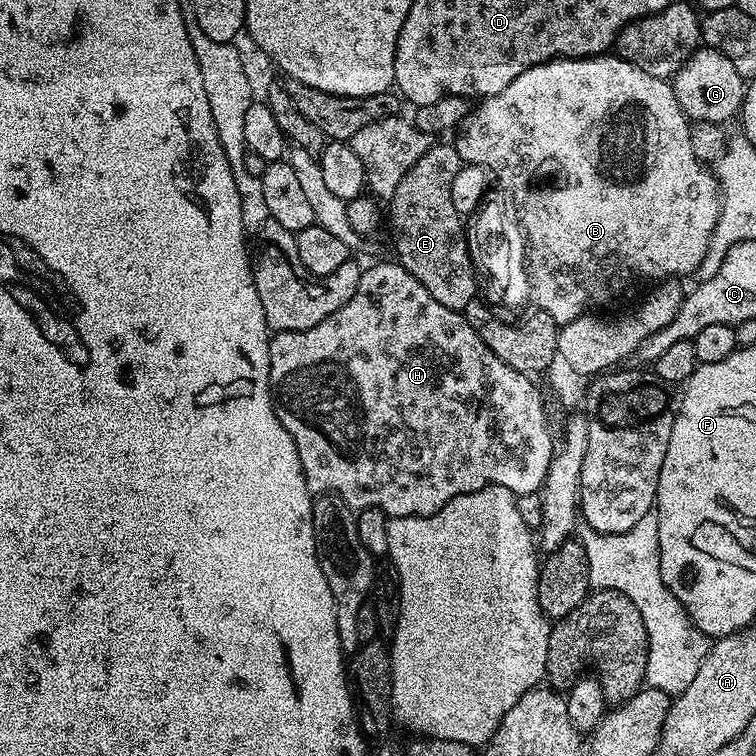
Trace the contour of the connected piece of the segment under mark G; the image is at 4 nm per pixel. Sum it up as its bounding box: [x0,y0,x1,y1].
[671,47,746,124]

